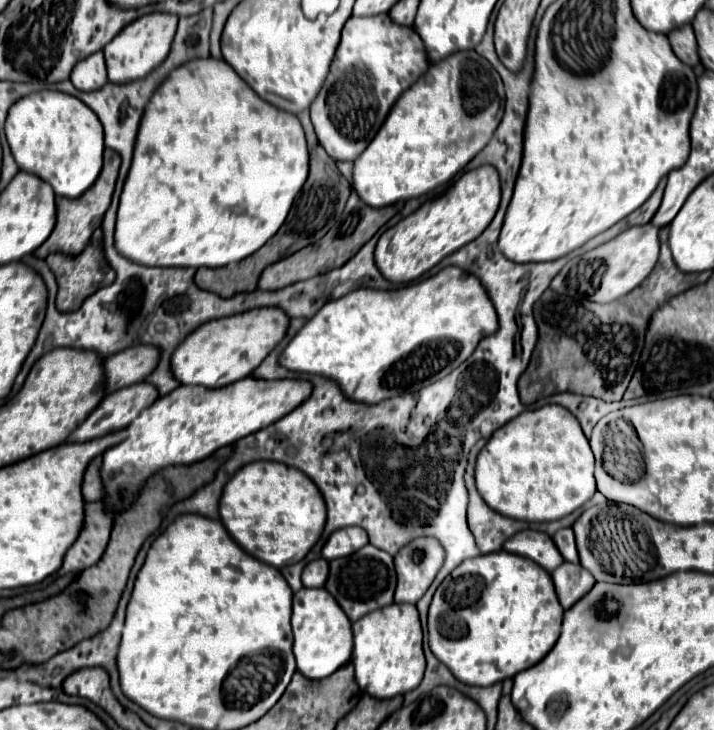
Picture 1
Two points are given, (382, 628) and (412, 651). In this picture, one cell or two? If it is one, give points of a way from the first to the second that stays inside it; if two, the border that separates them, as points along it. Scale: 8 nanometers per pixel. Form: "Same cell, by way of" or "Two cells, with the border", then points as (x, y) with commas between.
Same cell, by way of (396, 642)

